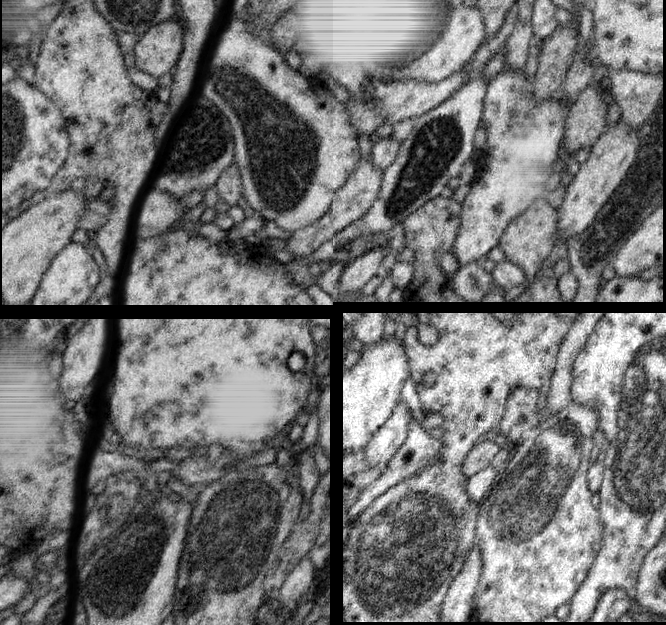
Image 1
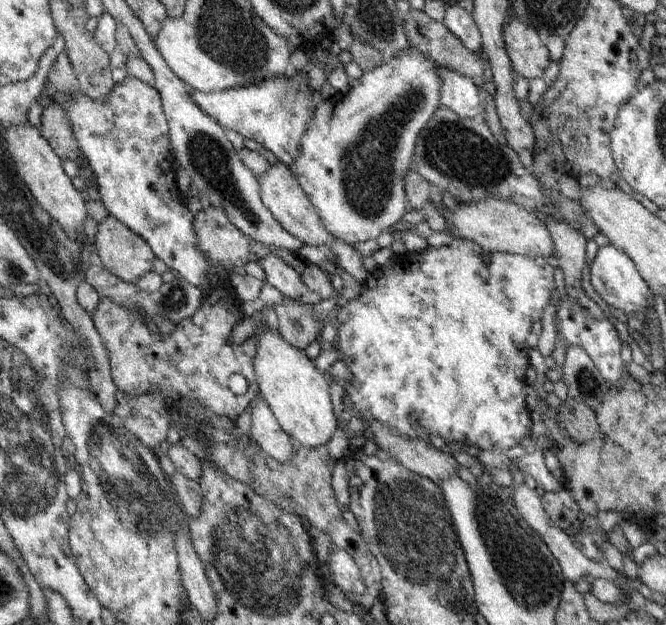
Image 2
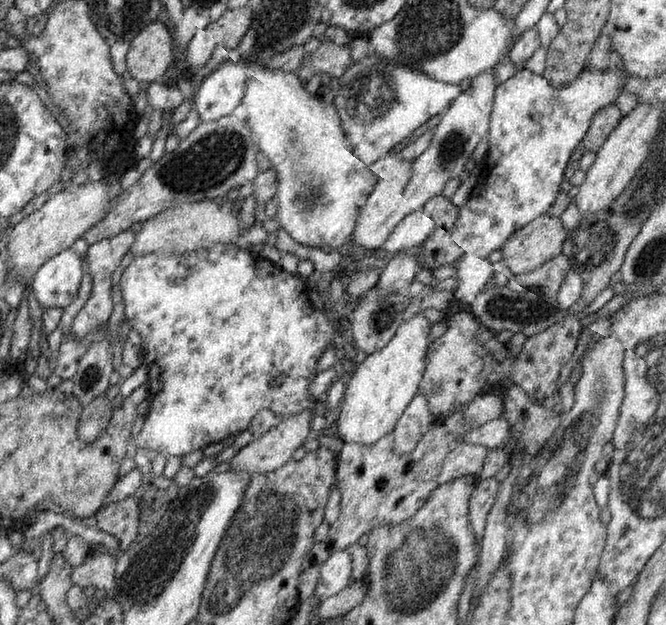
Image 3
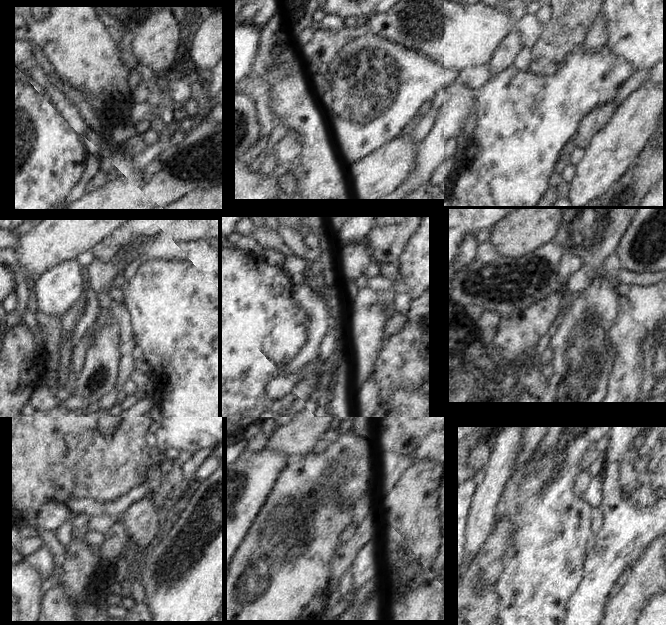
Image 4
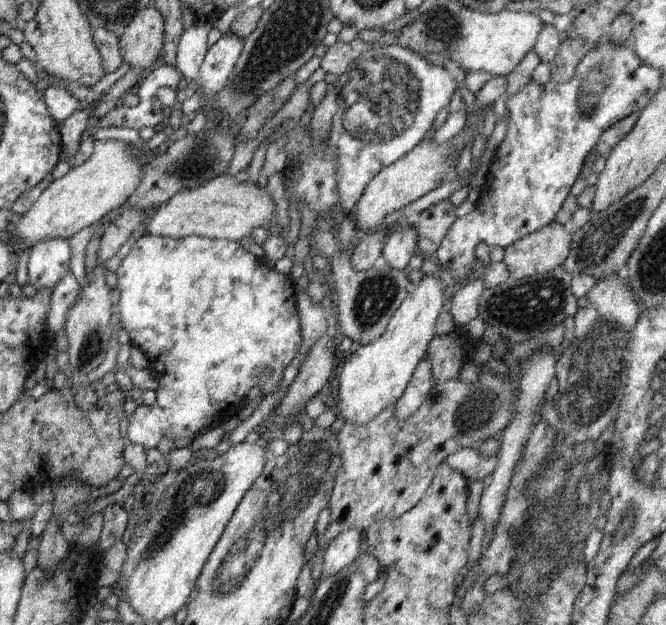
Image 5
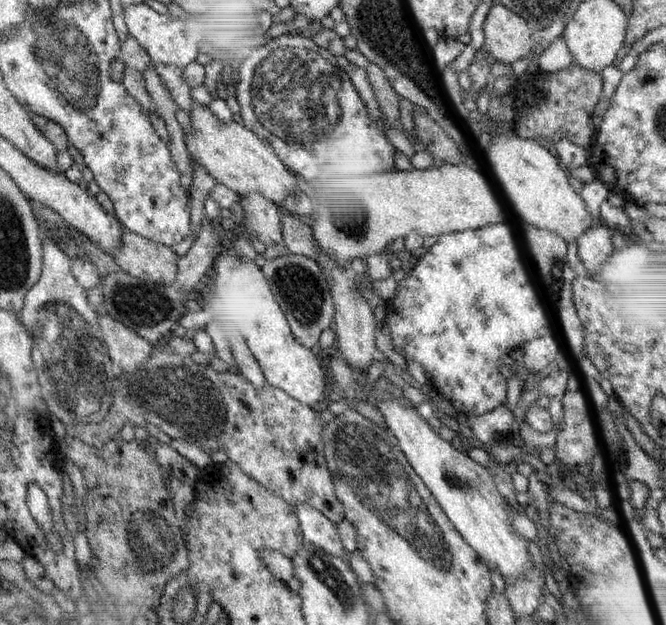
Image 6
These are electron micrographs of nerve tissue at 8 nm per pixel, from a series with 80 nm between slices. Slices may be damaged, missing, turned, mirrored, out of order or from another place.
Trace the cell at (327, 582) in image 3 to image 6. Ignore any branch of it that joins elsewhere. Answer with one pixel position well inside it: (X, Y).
(316, 530)

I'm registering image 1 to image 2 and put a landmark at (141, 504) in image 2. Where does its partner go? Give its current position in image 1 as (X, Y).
(527, 499)

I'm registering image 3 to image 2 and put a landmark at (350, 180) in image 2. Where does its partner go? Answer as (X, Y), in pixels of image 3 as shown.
(323, 186)

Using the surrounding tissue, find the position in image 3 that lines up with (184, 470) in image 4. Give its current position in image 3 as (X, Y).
(161, 474)

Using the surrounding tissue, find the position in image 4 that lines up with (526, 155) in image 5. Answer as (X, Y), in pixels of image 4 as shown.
(502, 146)

